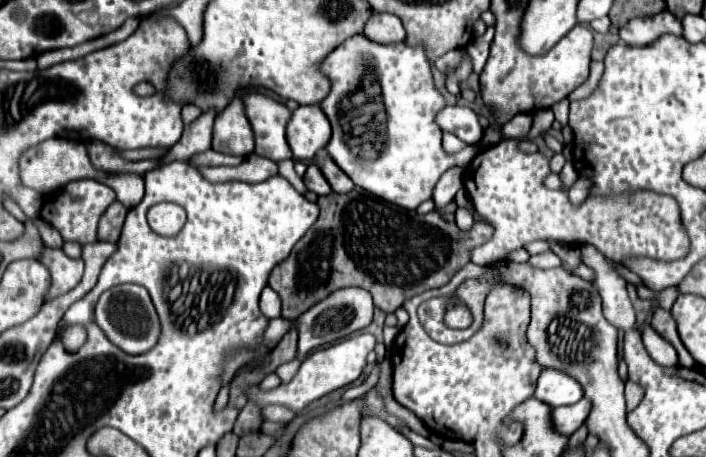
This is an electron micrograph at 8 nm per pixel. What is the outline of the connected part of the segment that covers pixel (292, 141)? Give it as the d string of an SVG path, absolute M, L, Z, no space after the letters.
M319 105L297 107L293 111L293 119L289 119L287 139L295 159L299 161L313 159L315 153L323 149L331 139L331 125L321 107Z

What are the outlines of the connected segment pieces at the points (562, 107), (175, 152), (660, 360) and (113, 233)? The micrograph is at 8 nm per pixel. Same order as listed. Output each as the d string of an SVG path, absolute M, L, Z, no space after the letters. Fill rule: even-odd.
M565 98L551 107L555 120L557 120L563 127L568 125L569 105L569 100Z
M207 111L201 117L197 117L191 125L187 125L183 129L181 139L165 155L165 163L169 163L169 161L185 161L195 153L211 149L213 119L215 119L213 111Z
M647 327L643 331L643 345L647 349L647 353L653 357L653 361L657 365L663 367L675 367L679 365L677 361L677 351L673 349L673 345L669 341L665 341L657 331L653 331L651 327Z
M119 201L111 203L107 207L107 211L103 213L101 221L99 221L97 241L111 241L111 243L115 243L119 239L119 233L121 233L123 221L125 221L125 215L127 215L127 209Z

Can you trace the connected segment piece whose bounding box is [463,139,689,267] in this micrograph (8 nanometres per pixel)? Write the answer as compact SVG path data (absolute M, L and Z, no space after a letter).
M505 139L497 145L491 145L483 149L465 169L463 185L473 201L475 209L485 217L489 225L493 225L495 233L493 237L481 245L479 249L473 249L471 261L477 265L491 265L495 261L507 259L507 253L523 247L529 241L539 241L539 239L555 239L561 243L589 243L597 247L599 251L605 251L609 259L623 263L627 257L651 257L651 259L679 259L687 255L689 251L689 239L687 233L681 225L677 201L667 195L657 195L651 191L639 191L637 195L613 195L613 197L589 197L585 199L583 205L575 207L569 203L567 193L563 191L551 191L543 185L545 175L549 175L549 159L543 157L539 151L537 153L521 153L517 149L517 141Z

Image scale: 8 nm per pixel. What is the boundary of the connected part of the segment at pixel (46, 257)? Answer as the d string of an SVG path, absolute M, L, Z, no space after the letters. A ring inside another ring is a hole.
M43 249L43 255L39 259L47 269L51 271L51 291L47 299L53 299L57 295L63 295L71 291L83 277L83 261L81 259L69 259L63 249Z

